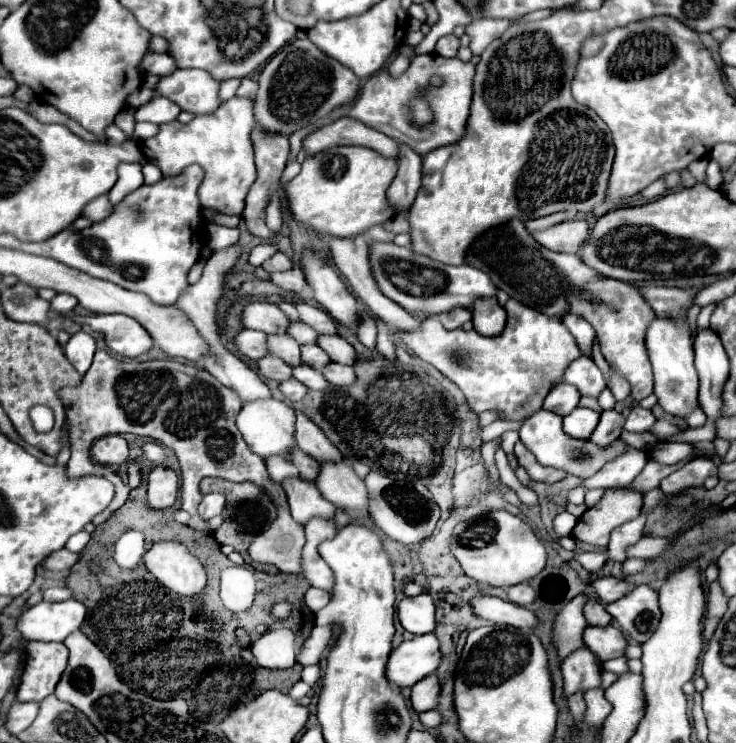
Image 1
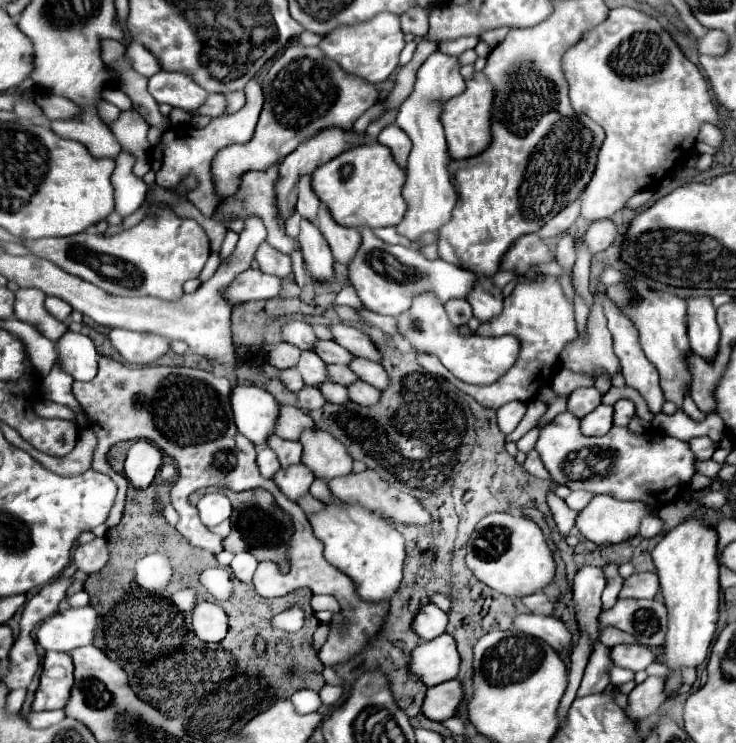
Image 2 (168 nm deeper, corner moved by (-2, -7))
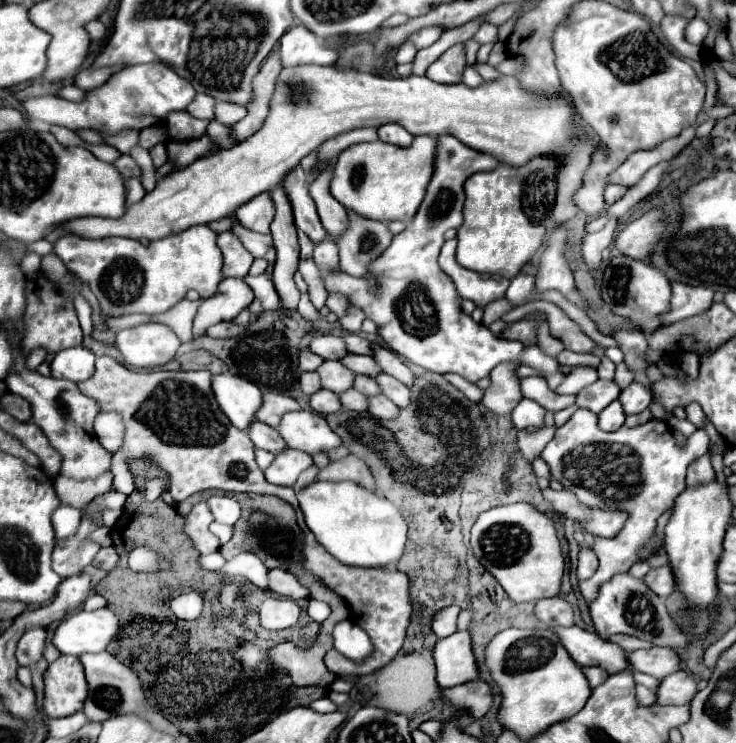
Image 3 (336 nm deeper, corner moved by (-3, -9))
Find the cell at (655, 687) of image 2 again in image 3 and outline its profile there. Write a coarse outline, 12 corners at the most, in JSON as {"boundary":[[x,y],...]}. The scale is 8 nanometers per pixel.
{"boundary":[[679,671],[661,681],[659,705],[687,705],[697,679]]}

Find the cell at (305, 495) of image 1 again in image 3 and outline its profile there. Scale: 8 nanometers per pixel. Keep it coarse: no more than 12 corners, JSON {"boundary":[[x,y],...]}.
{"boundary":[[299,449],[277,453],[263,471],[273,485],[293,487],[299,473],[313,465]]}

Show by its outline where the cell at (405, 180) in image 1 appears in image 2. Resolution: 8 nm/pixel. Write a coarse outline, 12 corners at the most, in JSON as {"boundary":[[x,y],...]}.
{"boundary":[[396,123],[382,129],[378,143],[392,151],[402,169],[412,141]]}

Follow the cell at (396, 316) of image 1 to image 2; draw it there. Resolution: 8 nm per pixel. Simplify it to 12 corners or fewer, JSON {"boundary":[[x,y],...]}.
{"boundary":[[326,207],[318,229],[334,259],[348,267],[362,243],[360,231],[338,227]]}

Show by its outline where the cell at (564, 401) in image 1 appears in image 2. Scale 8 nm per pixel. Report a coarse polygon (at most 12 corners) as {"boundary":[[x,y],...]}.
{"boundary":[[582,387],[568,397],[566,409],[582,419],[602,401],[596,387]]}

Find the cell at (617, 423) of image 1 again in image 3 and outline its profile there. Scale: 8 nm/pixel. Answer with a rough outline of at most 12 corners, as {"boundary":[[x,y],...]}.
{"boundary":[[631,383],[619,401],[627,415],[641,413],[651,403],[651,389]]}

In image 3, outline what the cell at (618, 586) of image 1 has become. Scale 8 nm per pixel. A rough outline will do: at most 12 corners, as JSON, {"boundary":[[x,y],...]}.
{"boundary":[[671,565],[651,569],[645,577],[651,591],[667,597],[675,591]]}

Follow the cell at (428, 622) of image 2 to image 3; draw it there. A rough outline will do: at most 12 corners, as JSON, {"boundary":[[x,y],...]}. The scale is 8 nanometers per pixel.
{"boundary":[[451,605],[435,613],[433,631],[447,637],[457,631],[461,609]]}

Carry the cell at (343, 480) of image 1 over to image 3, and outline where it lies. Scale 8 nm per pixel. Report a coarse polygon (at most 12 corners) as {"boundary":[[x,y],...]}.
{"boundary":[[287,411],[279,435],[313,455],[341,445],[315,411]]}

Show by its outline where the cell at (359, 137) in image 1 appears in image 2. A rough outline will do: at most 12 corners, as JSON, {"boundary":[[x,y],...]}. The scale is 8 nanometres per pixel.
{"boundary":[[330,127],[304,141],[280,165],[282,219],[296,205],[298,177],[340,153],[368,145],[366,133]]}

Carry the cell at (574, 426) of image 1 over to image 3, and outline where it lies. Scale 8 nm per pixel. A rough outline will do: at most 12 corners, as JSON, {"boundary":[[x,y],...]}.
{"boundary":[[619,401],[599,413],[599,427],[617,431],[625,423]]}

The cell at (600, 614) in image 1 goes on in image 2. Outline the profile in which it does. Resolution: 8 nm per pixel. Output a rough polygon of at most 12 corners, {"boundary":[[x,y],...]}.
{"boundary":[[602,627],[600,643],[614,647],[618,643],[636,643],[632,635],[616,627]]}

